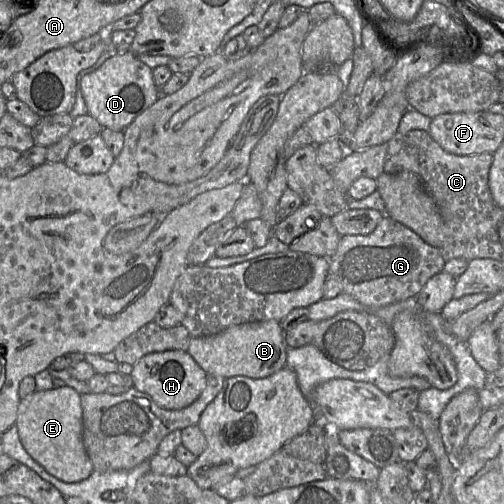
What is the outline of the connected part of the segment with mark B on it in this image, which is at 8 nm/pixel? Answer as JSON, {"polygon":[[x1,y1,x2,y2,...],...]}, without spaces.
{"polygon":[[275,320,234,325,215,335,192,337,187,352,207,375,225,379,234,376,266,378,284,368,287,361,284,330]]}

